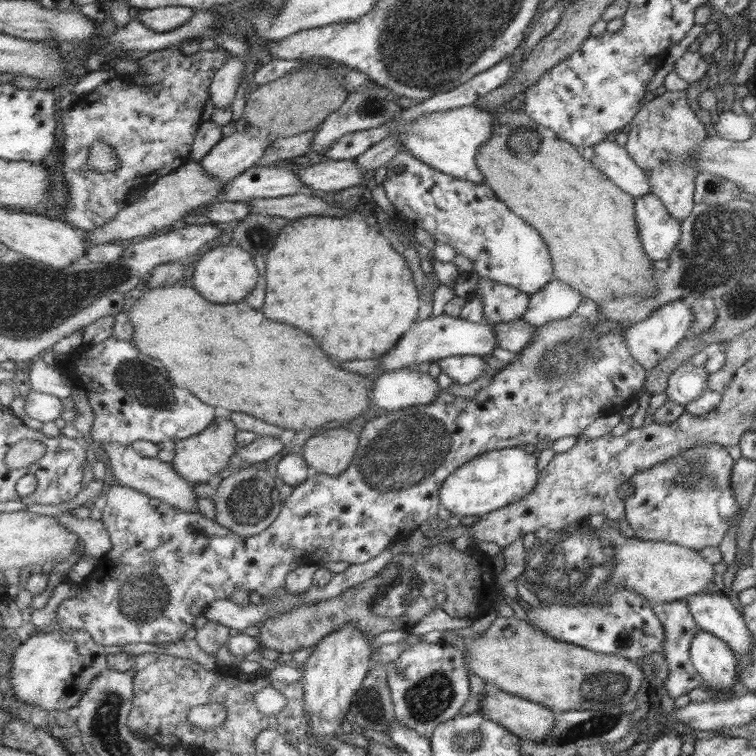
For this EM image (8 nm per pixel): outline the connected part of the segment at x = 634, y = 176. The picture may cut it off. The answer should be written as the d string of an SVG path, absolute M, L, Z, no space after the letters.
M604 139L592 146L590 163L602 172L615 186L634 199L650 192L645 173L629 158L627 151L615 141Z

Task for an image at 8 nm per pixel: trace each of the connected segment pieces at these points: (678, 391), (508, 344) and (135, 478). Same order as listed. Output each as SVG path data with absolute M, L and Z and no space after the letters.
M688 361L677 367L667 377L664 394L667 401L686 405L696 400L706 391L708 374L701 366L693 366Z
M525 318L517 321L507 322L507 324L492 324L495 333L497 333L497 341L499 348L515 352L521 356L521 352L531 346L537 338L537 332L541 328L533 326Z
M99 442L104 453L110 460L110 469L118 484L133 487L135 490L148 494L152 498L160 498L163 502L177 507L180 511L200 513L197 498L200 497L194 489L195 483L183 478L172 463L161 462L159 458L148 458L136 452L132 446L121 444L105 444Z

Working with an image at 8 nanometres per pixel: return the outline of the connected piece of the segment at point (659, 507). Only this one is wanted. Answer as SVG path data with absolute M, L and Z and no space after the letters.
M699 444L699 447L683 450L667 461L632 474L626 480L632 486L632 492L622 503L625 522L631 527L634 536L643 540L678 544L696 551L705 546L716 547L726 530L737 525L740 513L740 506L729 482L730 470L735 462L729 457L727 449L719 444Z

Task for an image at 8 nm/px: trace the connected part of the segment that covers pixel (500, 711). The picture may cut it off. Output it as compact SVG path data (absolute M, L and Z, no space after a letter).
M499 690L480 702L480 712L523 739L542 743L551 733L555 711L539 702Z

